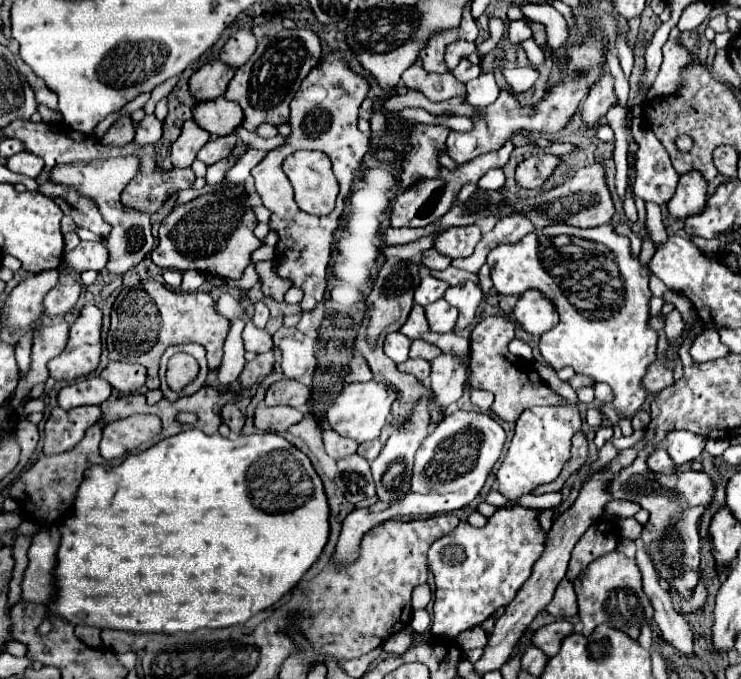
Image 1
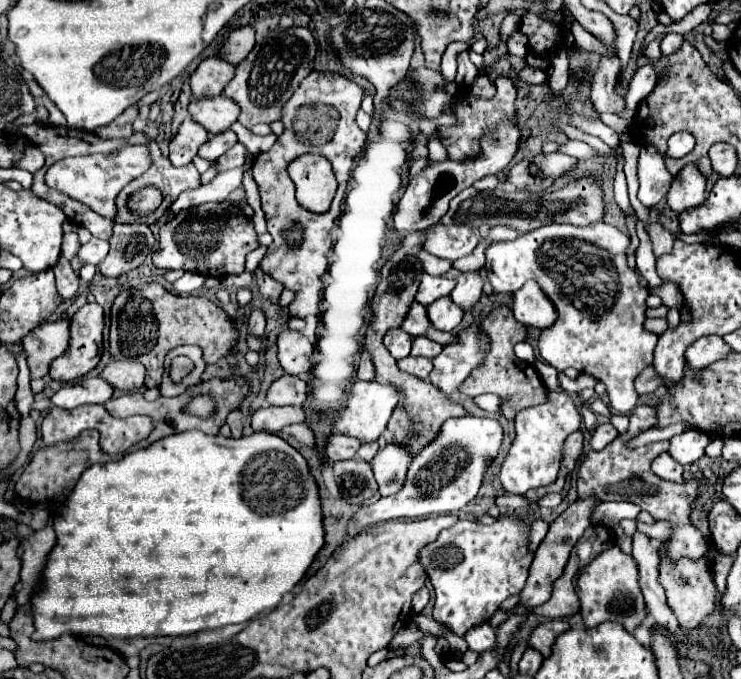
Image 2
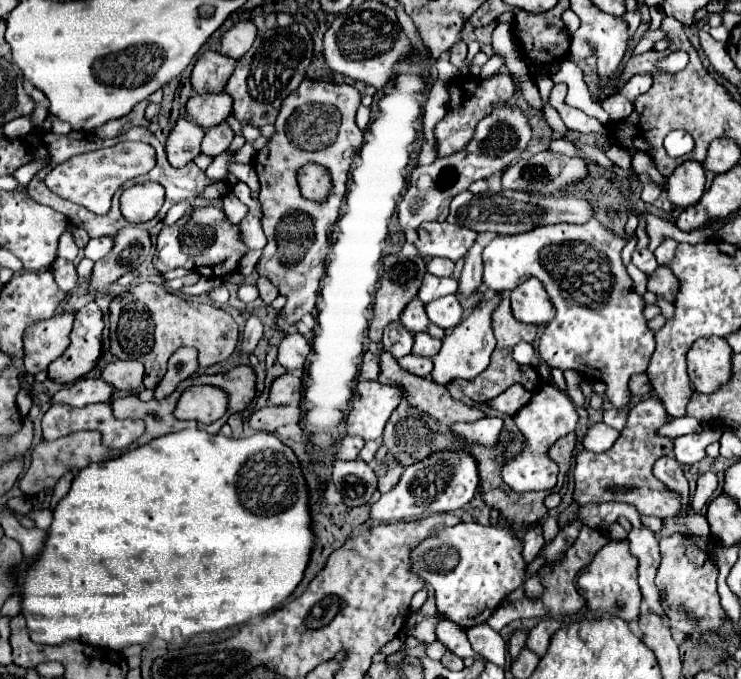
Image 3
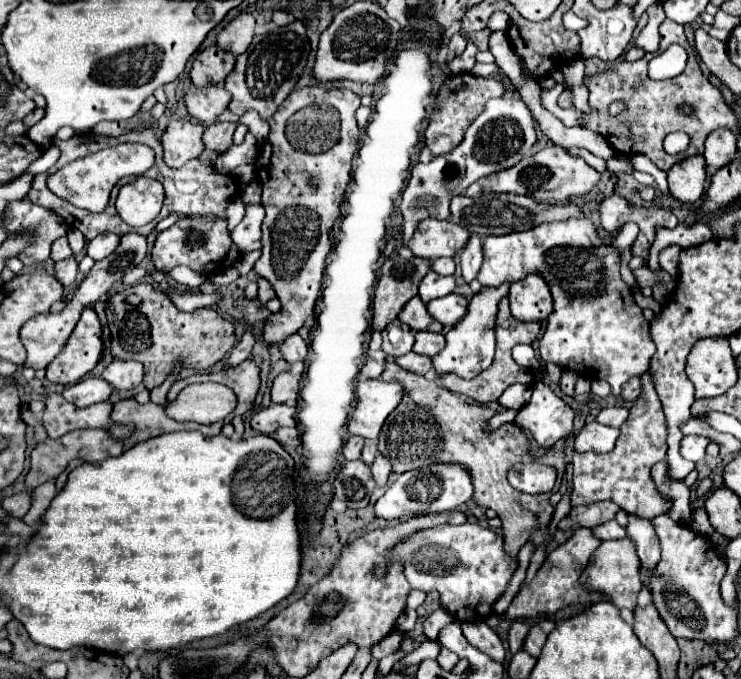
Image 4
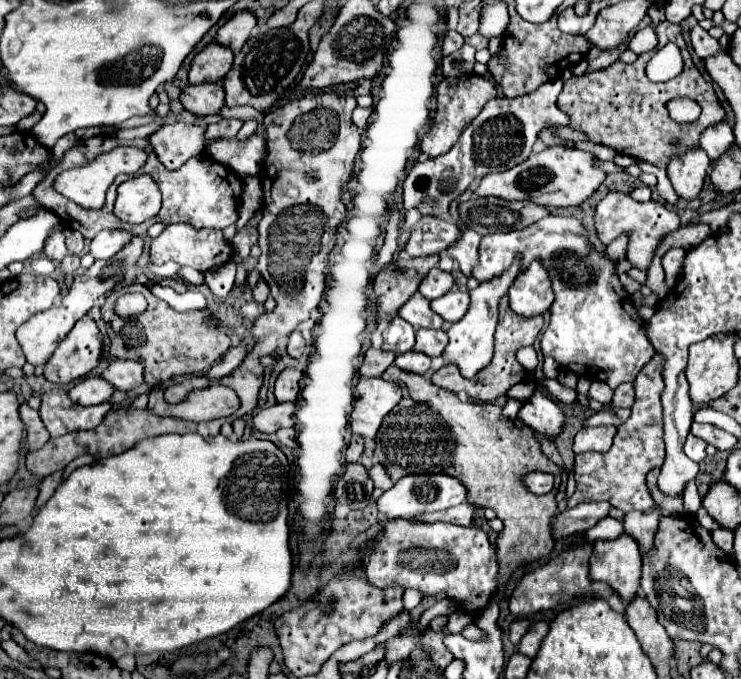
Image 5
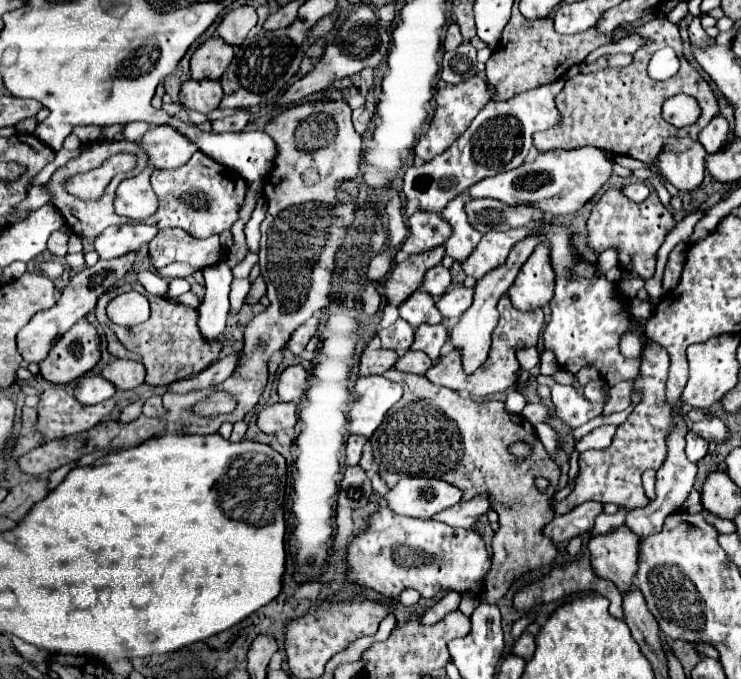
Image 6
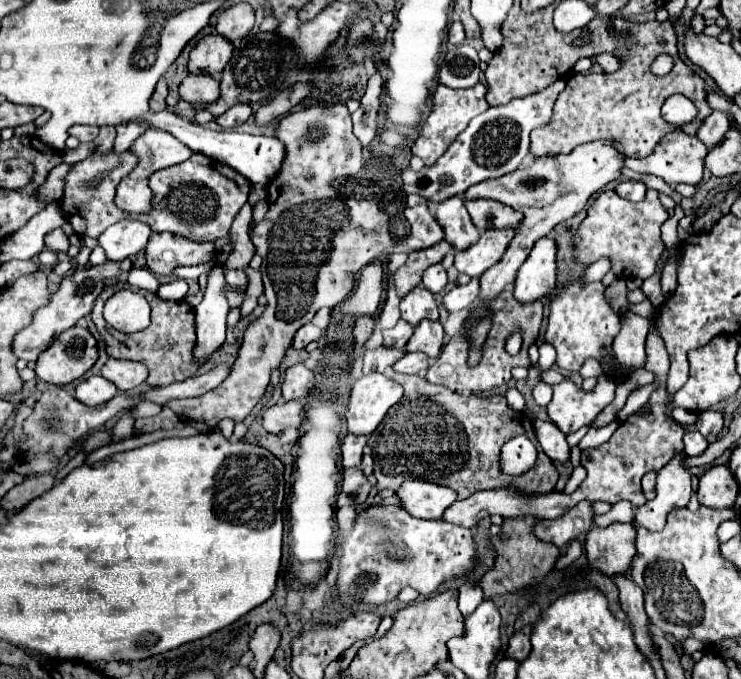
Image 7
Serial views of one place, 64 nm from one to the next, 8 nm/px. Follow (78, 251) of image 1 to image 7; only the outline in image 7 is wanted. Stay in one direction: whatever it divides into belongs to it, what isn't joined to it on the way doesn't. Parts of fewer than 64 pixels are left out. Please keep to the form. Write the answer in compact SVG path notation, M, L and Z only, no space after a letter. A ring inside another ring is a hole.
M126 218L126 220L106 228L100 234L98 244L106 252L108 260L124 260L124 258L130 258L130 256L138 254L140 250L144 250L150 234L152 234L152 230L148 224Z

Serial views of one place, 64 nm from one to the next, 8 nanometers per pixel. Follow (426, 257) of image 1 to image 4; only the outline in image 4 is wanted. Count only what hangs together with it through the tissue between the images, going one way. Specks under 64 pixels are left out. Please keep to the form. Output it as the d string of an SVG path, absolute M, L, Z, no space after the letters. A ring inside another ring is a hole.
M436 258L432 262L432 270L438 270L442 276L452 276L454 274L454 260L452 258Z

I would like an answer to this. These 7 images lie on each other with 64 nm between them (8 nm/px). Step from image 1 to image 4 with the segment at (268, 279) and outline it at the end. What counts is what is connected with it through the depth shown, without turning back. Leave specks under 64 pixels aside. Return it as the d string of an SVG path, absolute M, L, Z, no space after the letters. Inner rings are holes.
M260 278L260 280L258 280L258 300L260 300L262 304L266 304L266 302L268 302L268 300L272 300L272 298L276 298L274 288L270 286L270 282L268 282L268 280Z

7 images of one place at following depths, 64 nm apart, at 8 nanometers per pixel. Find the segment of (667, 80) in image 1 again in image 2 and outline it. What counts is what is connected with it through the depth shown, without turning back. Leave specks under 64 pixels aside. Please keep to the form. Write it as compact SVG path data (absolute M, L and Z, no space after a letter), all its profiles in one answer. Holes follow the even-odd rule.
M676 32L666 34L666 38L662 42L662 54L668 58L668 56L672 56L678 50L680 50L680 34L676 34Z

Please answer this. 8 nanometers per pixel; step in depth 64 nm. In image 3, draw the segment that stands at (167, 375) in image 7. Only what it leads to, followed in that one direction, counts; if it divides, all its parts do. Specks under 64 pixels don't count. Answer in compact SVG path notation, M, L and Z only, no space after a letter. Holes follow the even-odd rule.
M142 282L128 292L116 296L110 304L110 352L120 360L138 360L146 366L144 386L156 388L166 374L166 362L180 346L198 348L200 366L210 366L226 360L238 342L238 324L232 316L208 302L186 300L170 294L158 284ZM144 308L154 322L154 338L144 338Z

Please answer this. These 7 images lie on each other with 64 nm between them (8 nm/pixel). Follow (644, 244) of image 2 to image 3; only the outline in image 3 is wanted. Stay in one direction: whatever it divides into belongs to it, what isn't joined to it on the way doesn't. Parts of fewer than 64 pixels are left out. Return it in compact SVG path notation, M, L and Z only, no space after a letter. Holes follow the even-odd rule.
M644 248L644 250L634 250L632 262L634 262L644 274L648 274L648 276L654 274L654 270L658 268L658 262L656 262L654 254L652 254L648 248Z

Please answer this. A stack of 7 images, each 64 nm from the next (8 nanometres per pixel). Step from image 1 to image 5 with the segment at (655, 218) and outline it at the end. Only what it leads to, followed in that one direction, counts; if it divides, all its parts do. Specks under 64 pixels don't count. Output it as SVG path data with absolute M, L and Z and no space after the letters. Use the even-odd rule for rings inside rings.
M670 248L664 256L662 256L662 266L666 272L666 284L672 288L678 278L680 278L680 270L682 270L682 260L684 260L686 250L684 248Z

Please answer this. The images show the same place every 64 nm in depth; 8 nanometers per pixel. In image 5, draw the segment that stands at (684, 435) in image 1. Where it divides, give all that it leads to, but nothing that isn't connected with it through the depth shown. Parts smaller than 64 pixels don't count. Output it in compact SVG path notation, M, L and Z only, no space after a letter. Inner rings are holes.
M688 434L686 444L684 444L684 454L686 454L690 460L700 462L700 460L706 458L706 452L704 452L704 450L706 450L706 442L704 442L702 438L696 438L696 436Z

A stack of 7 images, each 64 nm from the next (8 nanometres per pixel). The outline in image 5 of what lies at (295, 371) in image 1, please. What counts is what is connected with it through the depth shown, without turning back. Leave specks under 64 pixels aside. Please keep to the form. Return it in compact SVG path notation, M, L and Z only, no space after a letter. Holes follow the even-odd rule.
M296 330L296 332L292 332L290 334L290 338L288 338L288 354L292 356L292 358L300 358L302 354L304 354L304 346L306 346L306 342L304 342L304 338L302 338L302 334Z

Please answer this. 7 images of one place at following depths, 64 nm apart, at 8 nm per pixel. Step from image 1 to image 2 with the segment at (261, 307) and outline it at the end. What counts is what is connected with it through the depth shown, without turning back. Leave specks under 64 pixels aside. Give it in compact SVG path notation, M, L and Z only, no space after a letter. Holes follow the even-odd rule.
M252 310L250 318L248 318L248 330L252 334L264 334L264 326L266 326L264 310Z

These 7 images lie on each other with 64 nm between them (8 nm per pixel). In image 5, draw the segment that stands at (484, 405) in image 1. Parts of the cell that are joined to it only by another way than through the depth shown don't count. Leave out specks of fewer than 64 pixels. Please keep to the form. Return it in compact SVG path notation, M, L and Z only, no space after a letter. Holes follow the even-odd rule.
M520 382L516 386L512 386L508 392L506 392L506 398L514 398L514 400L520 400L520 402L526 402L532 392L534 392L536 384L534 382Z

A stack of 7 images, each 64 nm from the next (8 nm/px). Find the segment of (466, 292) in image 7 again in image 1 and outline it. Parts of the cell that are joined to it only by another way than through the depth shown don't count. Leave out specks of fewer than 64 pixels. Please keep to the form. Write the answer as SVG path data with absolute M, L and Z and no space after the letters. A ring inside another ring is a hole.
M440 298L426 306L426 320L430 324L430 330L436 334L452 332L452 326L456 322L456 308Z

